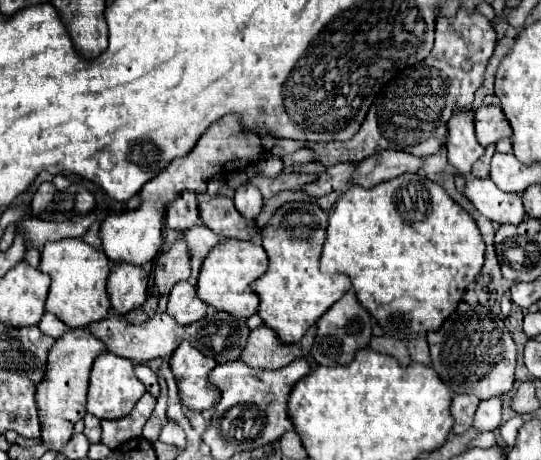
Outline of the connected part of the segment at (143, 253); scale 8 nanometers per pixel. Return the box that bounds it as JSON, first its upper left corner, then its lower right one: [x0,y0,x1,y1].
[100,114,264,264]

